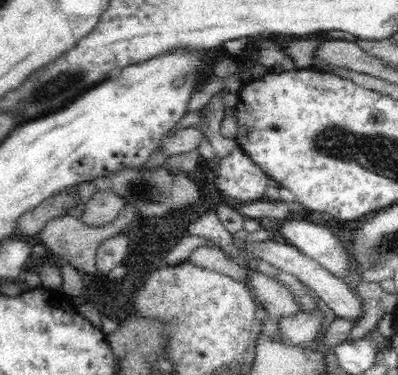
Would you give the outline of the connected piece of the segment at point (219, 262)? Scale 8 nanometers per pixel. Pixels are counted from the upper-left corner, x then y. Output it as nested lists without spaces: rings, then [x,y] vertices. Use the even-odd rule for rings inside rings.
[[[216,246],[198,247],[188,256],[190,264],[201,265],[202,268],[217,269],[217,272],[228,273],[236,281],[245,283],[246,271],[237,265],[224,251]]]

